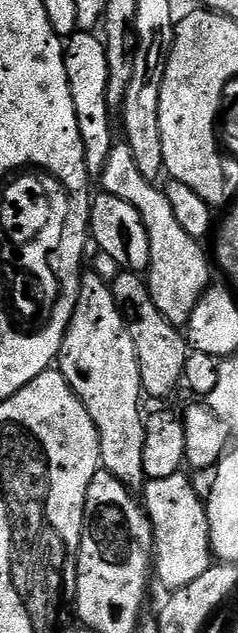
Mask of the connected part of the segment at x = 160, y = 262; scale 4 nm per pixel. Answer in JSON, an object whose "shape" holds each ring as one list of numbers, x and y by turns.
{"shape":[[115,141,113,148,110,149,110,151,108,152,108,160,104,164,104,172,100,176,100,182,102,182,101,189,105,191,105,193,111,194,112,196,120,196,120,200,128,200,136,208,136,212,140,212,140,220,144,220,144,228,148,232,148,248,150,249,150,268,148,271,148,285,150,288,150,295,152,296,152,304,156,304,156,308,160,308,160,313,163,314,164,320,168,320,172,323,172,325,179,328,185,327,189,318,192,316,193,309,196,308,198,301,200,301,202,298,202,294,205,293,205,291,208,289,212,282,212,279,210,279,211,259,208,257,208,254,208,259,206,259,206,254,204,251,202,251,203,243,197,238,188,236,188,232,184,232,184,228,178,223,178,221,176,220,176,216,174,215,174,213,172,213,172,204,168,204,165,189,158,187,157,190,157,188,154,187,155,183,151,181,151,179,146,178,144,174,140,172,140,168,136,168,136,156,132,156,132,148,129,144,126,143,126,141]]}

